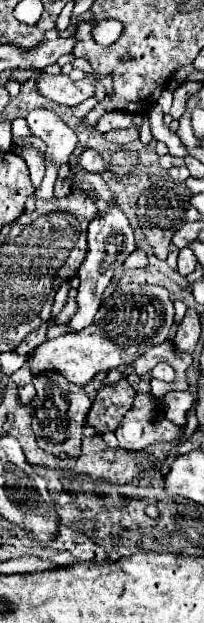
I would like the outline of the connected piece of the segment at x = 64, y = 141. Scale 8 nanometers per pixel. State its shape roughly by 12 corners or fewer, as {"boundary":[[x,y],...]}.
{"boundary":[[51,110],[27,116],[47,144],[47,172],[37,198],[53,198],[57,168],[77,146],[75,132]]}

